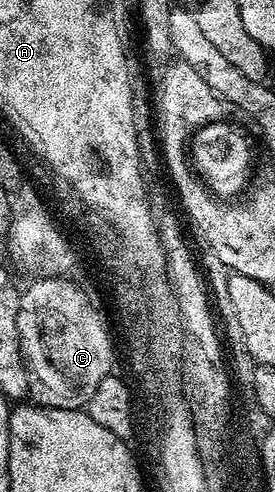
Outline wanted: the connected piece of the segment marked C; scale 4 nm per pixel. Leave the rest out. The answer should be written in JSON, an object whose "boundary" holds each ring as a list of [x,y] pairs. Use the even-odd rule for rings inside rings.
{"boundary":[[[42,275],[31,283],[27,289],[23,288],[18,294],[18,310],[16,311],[16,327],[20,327],[20,347],[22,354],[26,360],[26,366],[30,369],[30,376],[44,392],[36,397],[37,404],[47,405],[50,409],[81,409],[88,403],[88,399],[92,399],[92,391],[96,391],[96,387],[100,387],[100,379],[111,376],[114,365],[114,345],[116,347],[115,338],[112,336],[111,326],[105,321],[100,314],[94,310],[92,302],[86,298],[86,293],[78,285],[73,285],[67,278],[62,275]]]}

